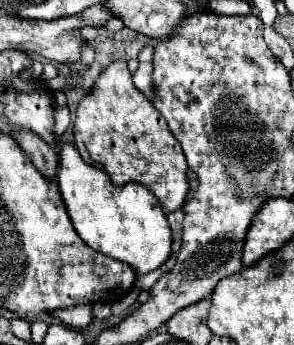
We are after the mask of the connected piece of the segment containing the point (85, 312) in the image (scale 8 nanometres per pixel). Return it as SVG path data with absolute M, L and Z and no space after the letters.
M80 305L80 307L70 307L70 309L60 309L52 313L54 319L58 319L60 323L72 327L72 329L86 329L92 321L92 305Z

